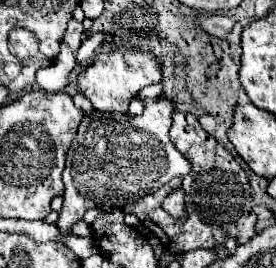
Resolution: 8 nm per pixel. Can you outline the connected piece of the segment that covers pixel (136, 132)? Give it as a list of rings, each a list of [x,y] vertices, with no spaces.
[[[157,100],[137,118],[127,118],[119,112],[91,112],[83,118],[71,150],[67,152],[67,166],[63,172],[65,196],[57,220],[61,236],[71,236],[69,228],[73,222],[79,222],[91,208],[123,208],[165,186],[169,180],[189,174],[191,160],[169,140],[173,110],[171,102]]]

